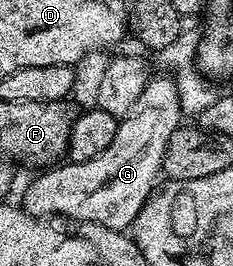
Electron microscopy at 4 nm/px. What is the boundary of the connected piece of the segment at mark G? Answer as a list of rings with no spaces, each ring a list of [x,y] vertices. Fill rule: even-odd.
[[[170,76],[162,77],[152,77],[148,81],[145,92],[141,92],[141,96],[137,98],[134,110],[120,121],[117,136],[113,136],[113,144],[109,144],[109,148],[105,148],[101,156],[93,156],[93,160],[84,162],[68,161],[67,166],[59,164],[54,168],[44,169],[40,173],[43,174],[40,178],[35,178],[28,184],[27,191],[23,194],[23,202],[21,201],[22,209],[29,214],[58,216],[69,218],[72,222],[92,222],[105,228],[130,231],[135,225],[137,212],[141,212],[141,208],[147,203],[160,181],[165,144],[169,144],[169,136],[173,136],[173,132],[179,129],[181,119],[184,117],[177,96],[175,79]]]

